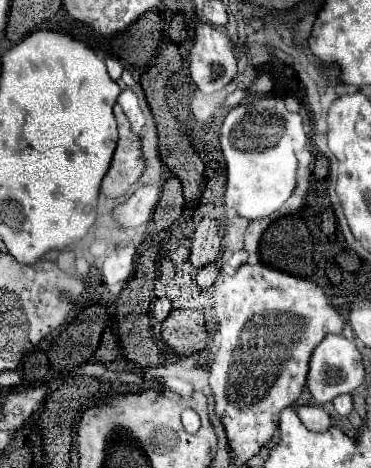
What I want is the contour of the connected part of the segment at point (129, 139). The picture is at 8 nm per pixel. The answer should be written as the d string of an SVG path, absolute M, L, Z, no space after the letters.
M118 104L114 106L114 116L118 122L118 146L102 180L102 192L108 198L122 196L142 176L144 170L144 160L140 156L140 138L130 132L130 122Z

